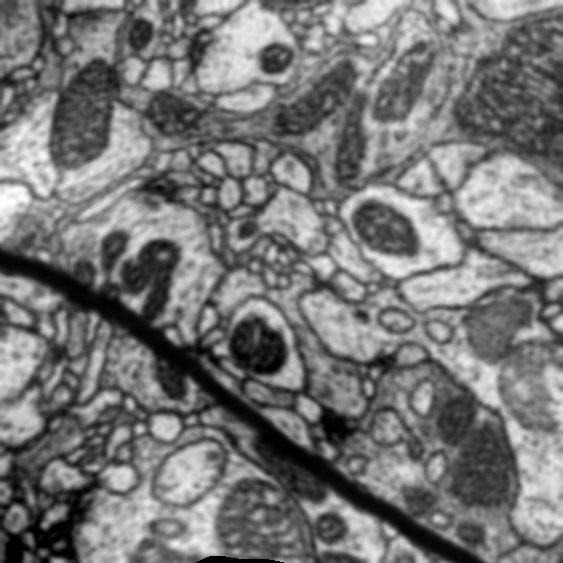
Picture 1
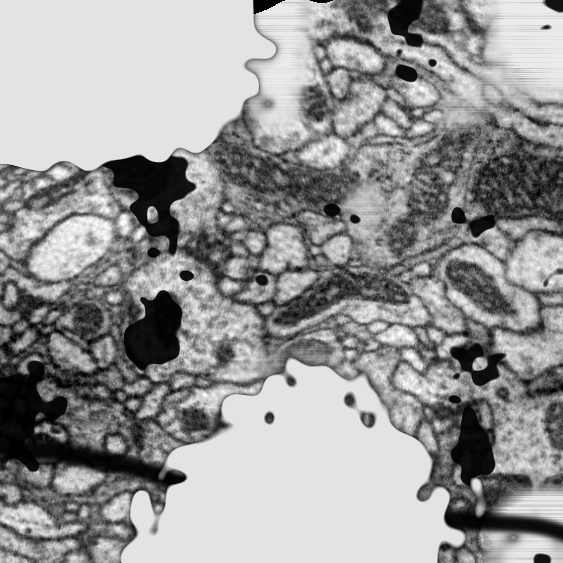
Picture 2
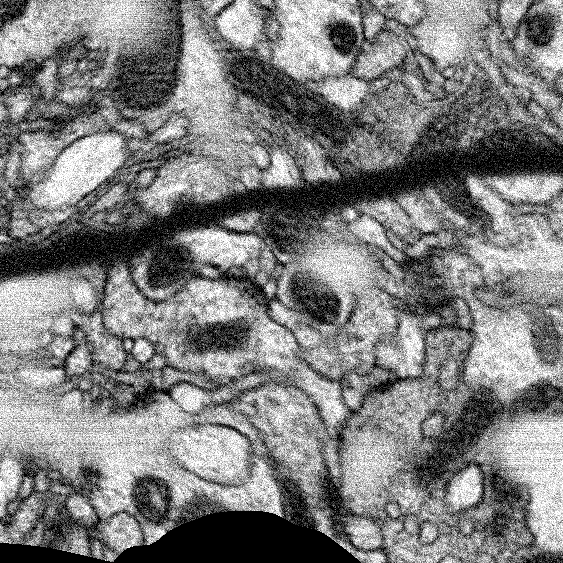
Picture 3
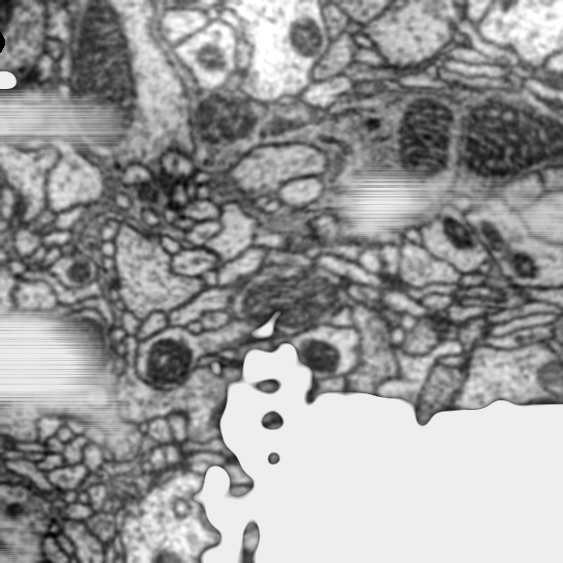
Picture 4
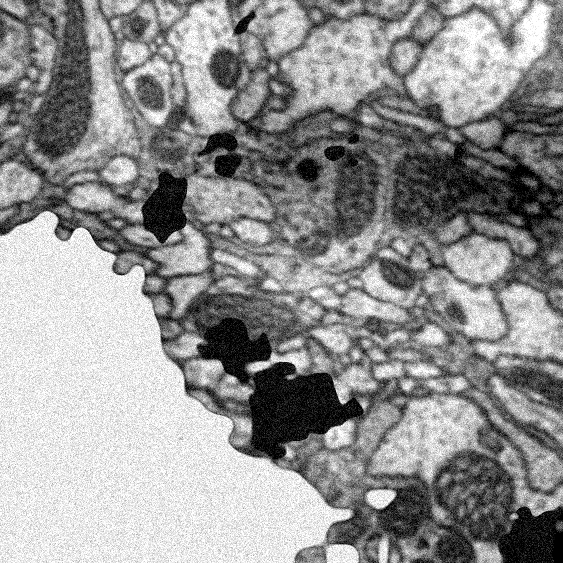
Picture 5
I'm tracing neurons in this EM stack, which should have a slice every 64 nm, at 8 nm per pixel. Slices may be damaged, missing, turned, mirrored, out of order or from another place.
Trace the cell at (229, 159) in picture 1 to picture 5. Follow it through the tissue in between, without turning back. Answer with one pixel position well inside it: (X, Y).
(188, 259)

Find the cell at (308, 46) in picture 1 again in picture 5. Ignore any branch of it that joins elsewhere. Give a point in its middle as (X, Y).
(252, 49)

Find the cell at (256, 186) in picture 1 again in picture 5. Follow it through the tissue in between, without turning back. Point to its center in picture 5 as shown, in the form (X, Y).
(183, 289)

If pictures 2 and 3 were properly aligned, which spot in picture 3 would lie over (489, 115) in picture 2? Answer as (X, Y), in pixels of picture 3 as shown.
(502, 78)

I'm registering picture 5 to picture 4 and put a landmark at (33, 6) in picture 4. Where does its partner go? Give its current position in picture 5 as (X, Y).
(21, 29)

